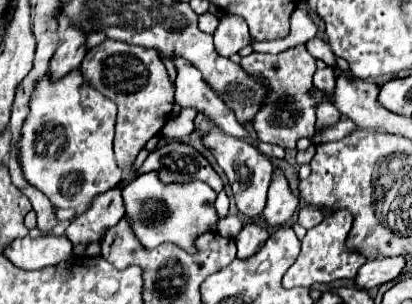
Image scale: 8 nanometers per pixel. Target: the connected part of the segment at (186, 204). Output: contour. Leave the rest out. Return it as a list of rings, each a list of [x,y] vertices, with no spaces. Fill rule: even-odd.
[[[146,172],[146,174],[140,174],[132,184],[128,184],[122,190],[122,198],[124,198],[124,208],[126,208],[124,218],[130,222],[134,236],[140,240],[140,244],[146,250],[152,250],[160,246],[162,242],[172,242],[184,248],[186,252],[196,254],[196,236],[204,232],[216,232],[218,228],[220,216],[214,208],[216,192],[200,180],[186,182],[186,184],[164,184],[156,176],[156,172]],[[156,212],[166,214],[164,224],[160,228],[148,228],[146,220],[150,220],[150,216]]]

